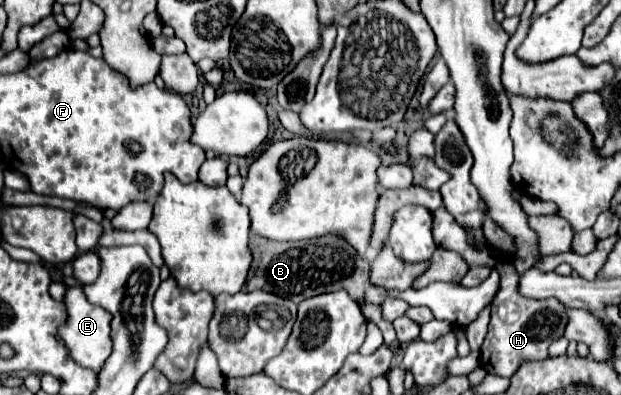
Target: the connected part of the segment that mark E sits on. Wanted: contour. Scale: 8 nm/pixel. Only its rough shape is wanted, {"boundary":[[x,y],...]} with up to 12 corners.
{"boundary":[[81,287],[65,295],[59,329],[71,357],[99,373],[113,351],[111,313]]}

